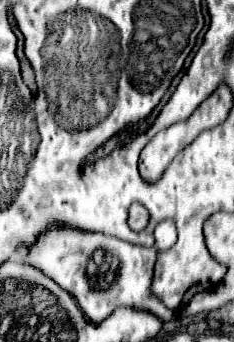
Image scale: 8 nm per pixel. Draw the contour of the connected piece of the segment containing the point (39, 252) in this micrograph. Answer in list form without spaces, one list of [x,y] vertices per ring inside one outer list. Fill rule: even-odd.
[[[169,219],[157,225],[154,237],[153,247],[157,251],[121,241],[105,233],[77,231],[77,227],[49,227],[37,237],[37,243],[27,247],[27,255],[23,257],[23,261],[37,267],[59,287],[69,291],[93,323],[101,323],[117,307],[141,307],[157,315],[161,321],[169,321],[173,317],[173,311],[169,311],[159,299],[151,295],[151,279],[155,253],[166,251],[176,243],[174,221]]]

